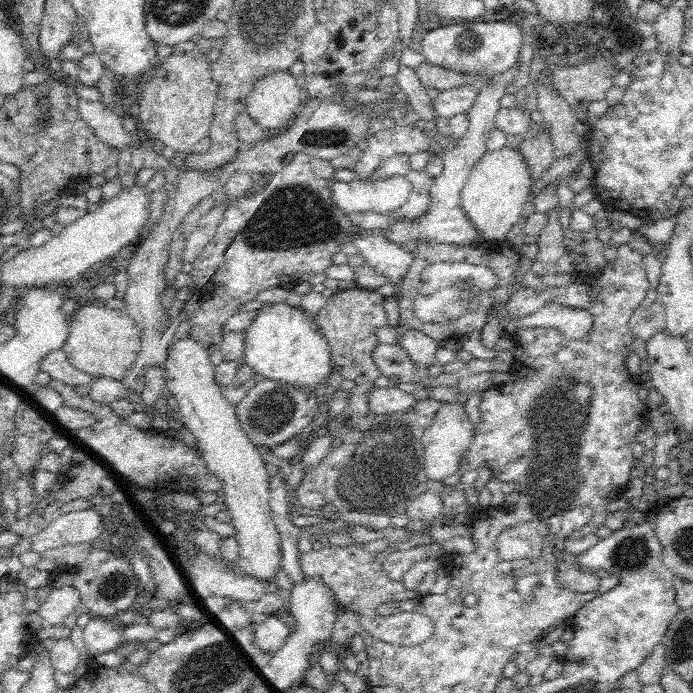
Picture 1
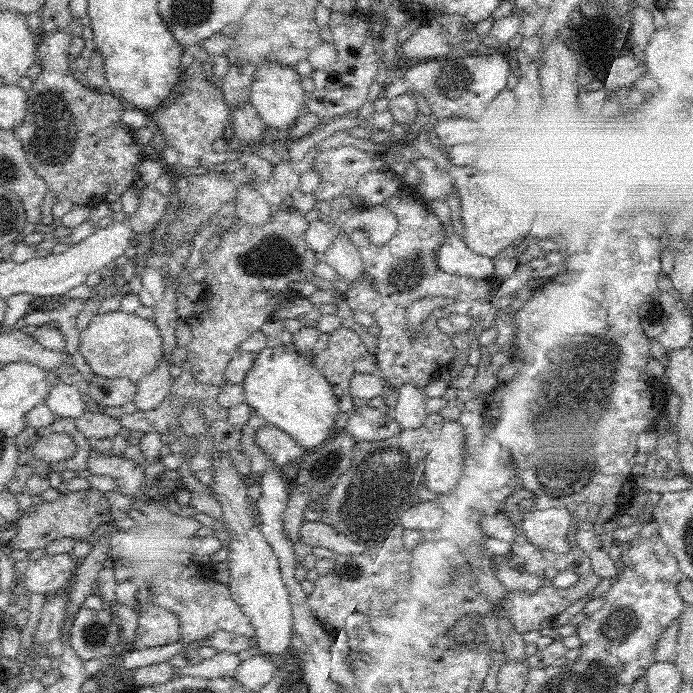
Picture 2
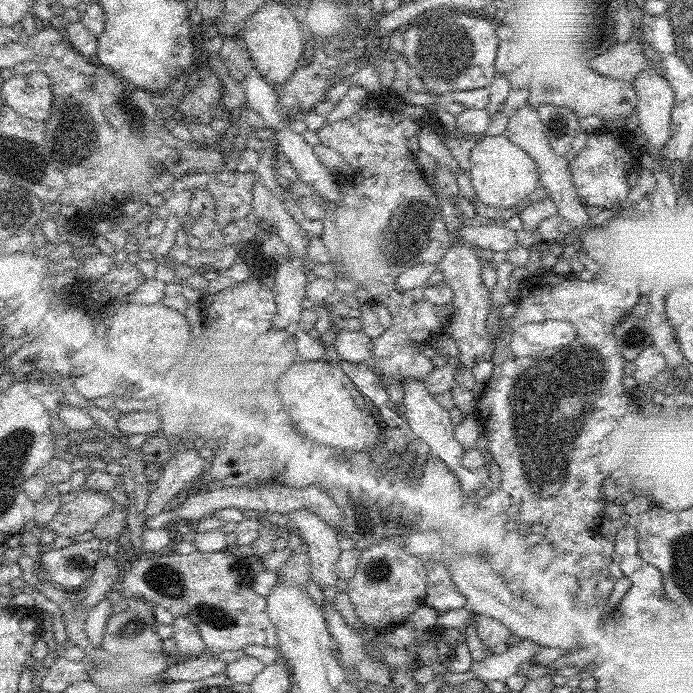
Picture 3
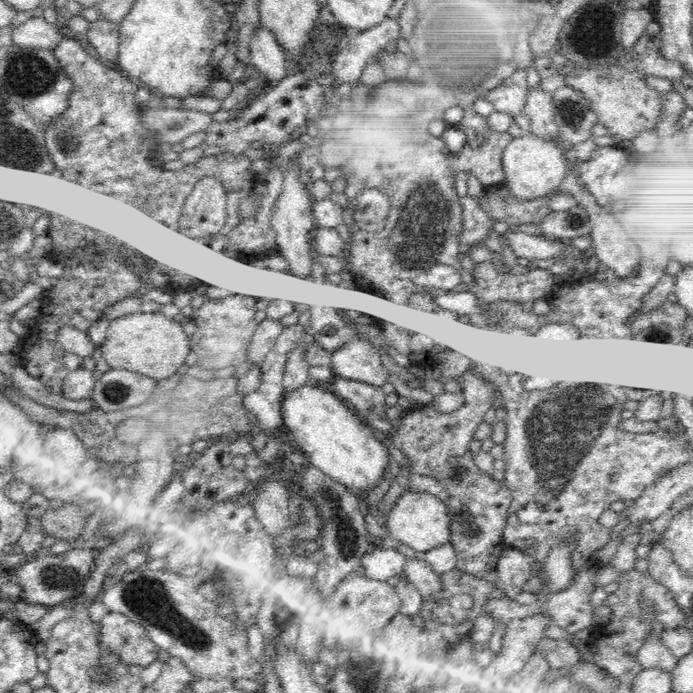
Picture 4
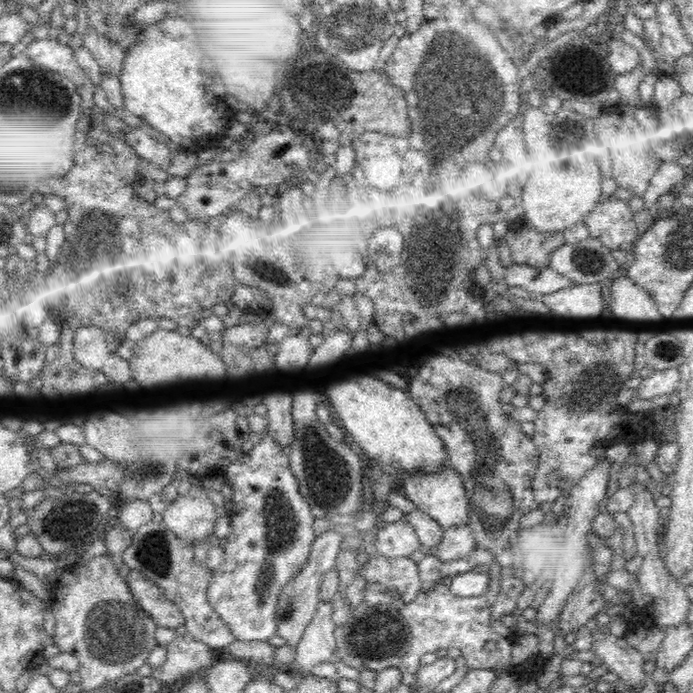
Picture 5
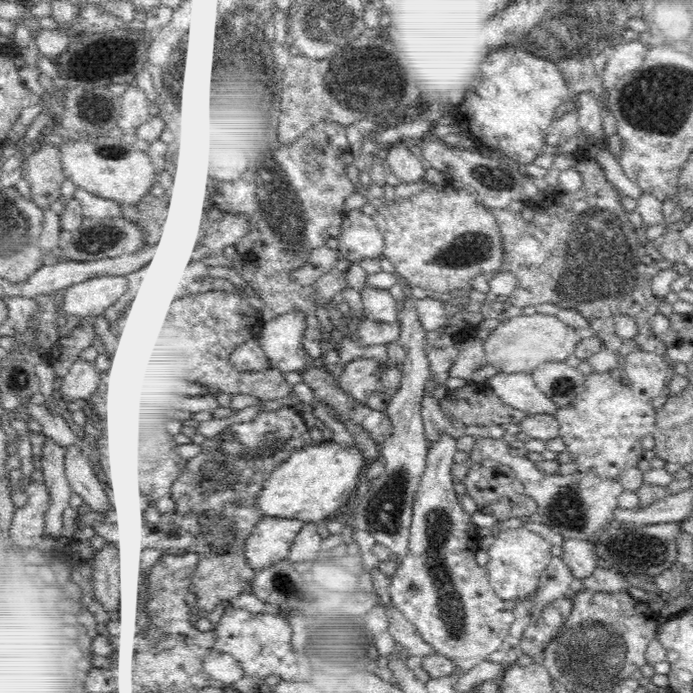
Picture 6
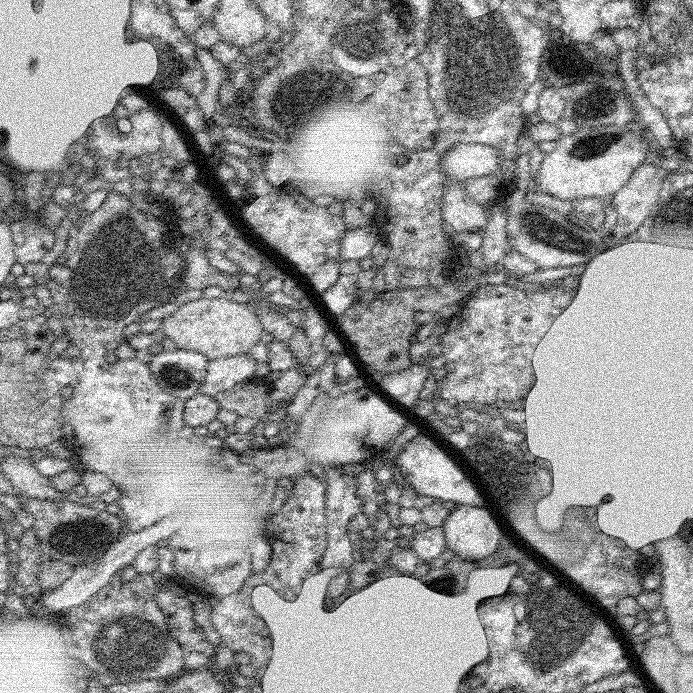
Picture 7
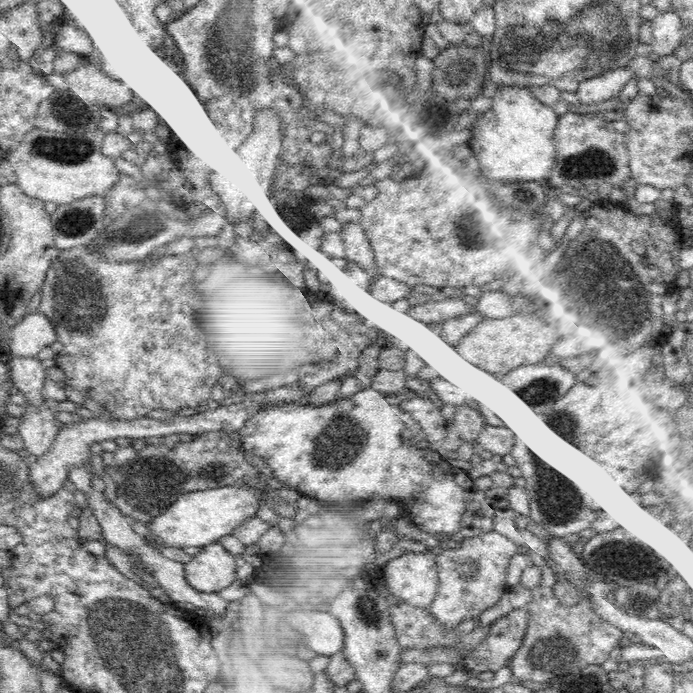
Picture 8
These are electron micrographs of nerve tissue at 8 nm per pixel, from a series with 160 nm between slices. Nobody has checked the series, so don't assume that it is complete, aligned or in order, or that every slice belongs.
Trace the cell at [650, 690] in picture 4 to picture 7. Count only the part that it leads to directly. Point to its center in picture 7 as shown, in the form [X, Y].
[686, 587]

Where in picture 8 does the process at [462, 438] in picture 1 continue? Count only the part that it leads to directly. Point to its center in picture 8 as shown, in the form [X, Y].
[211, 570]

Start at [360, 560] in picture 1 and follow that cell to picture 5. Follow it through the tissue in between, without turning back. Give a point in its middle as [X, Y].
[398, 575]

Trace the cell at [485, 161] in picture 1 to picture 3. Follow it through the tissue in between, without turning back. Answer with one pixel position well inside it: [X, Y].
[503, 174]

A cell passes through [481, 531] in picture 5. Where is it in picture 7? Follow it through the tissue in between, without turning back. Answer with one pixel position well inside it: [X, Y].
[503, 487]

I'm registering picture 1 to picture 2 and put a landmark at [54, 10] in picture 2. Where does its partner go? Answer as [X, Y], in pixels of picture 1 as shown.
[51, 3]

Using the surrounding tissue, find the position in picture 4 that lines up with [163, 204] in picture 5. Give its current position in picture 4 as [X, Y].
[169, 172]

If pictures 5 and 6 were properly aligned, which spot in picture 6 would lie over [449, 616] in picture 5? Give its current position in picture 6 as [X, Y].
[269, 627]

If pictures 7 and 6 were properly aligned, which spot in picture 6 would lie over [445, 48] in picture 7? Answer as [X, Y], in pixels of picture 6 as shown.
[261, 53]

